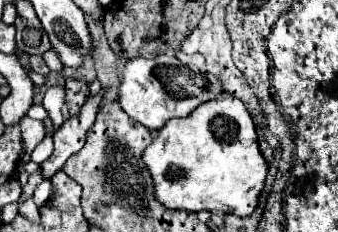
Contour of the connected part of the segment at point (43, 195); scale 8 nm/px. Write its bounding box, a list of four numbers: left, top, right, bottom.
[34,179,52,207]

